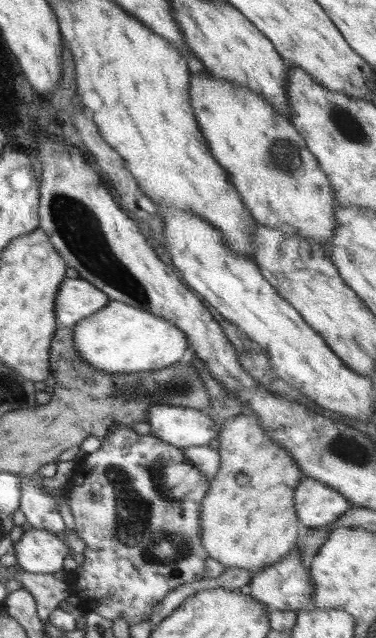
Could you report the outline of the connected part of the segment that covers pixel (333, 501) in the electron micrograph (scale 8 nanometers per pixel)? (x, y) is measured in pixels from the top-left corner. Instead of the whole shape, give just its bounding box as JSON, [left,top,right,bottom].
[293,478,352,528]

